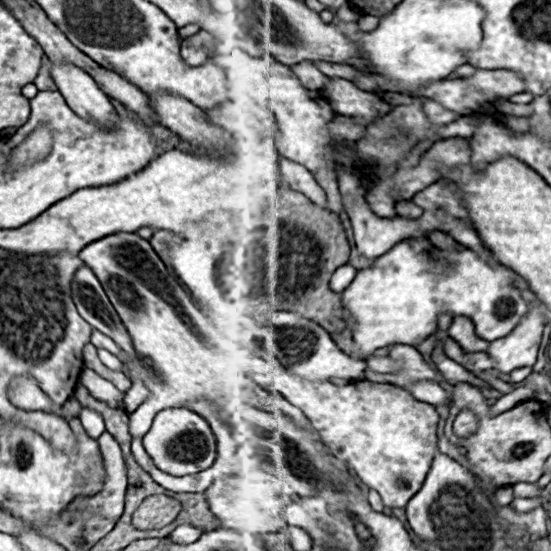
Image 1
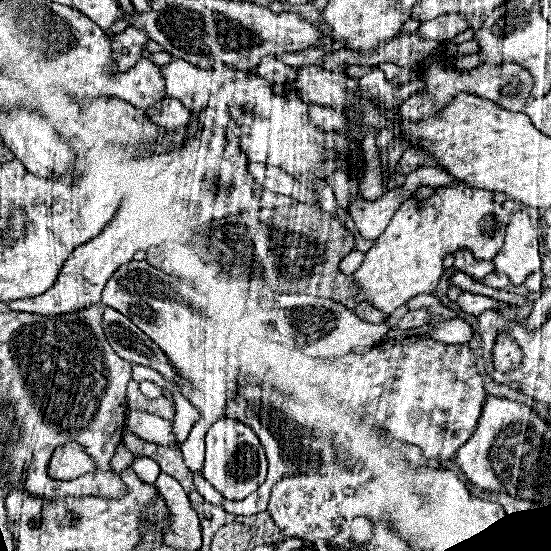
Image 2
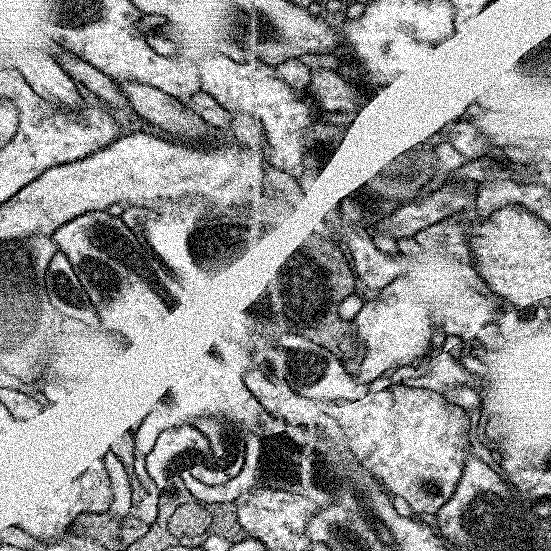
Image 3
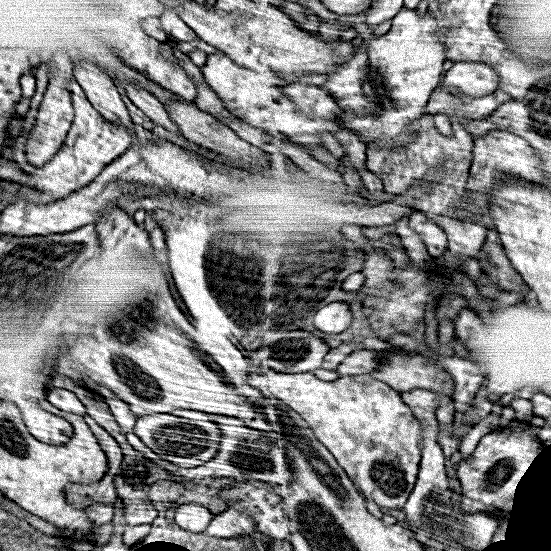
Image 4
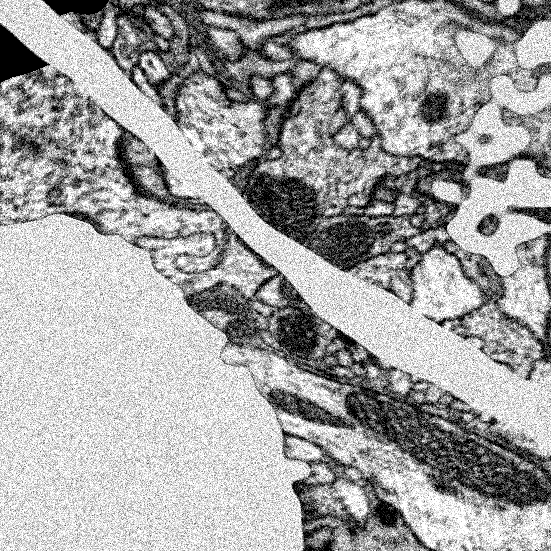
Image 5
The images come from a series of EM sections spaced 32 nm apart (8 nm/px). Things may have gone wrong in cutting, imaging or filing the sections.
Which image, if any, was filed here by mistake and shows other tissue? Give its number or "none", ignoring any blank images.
5

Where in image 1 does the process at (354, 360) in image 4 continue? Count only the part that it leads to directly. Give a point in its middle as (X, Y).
(386, 365)

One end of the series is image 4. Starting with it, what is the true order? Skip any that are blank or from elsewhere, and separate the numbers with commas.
4, 3, 1, 2

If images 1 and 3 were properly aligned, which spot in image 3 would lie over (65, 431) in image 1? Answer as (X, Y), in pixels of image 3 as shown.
(29, 403)

